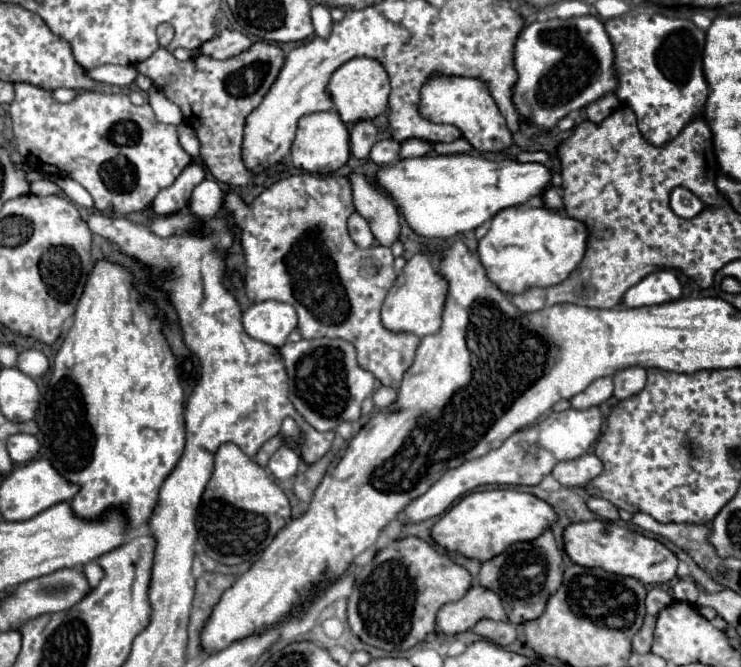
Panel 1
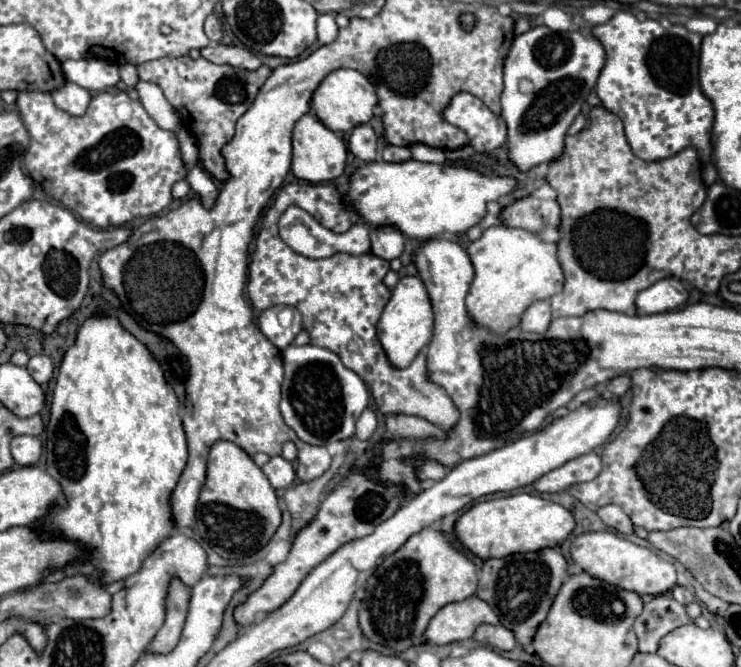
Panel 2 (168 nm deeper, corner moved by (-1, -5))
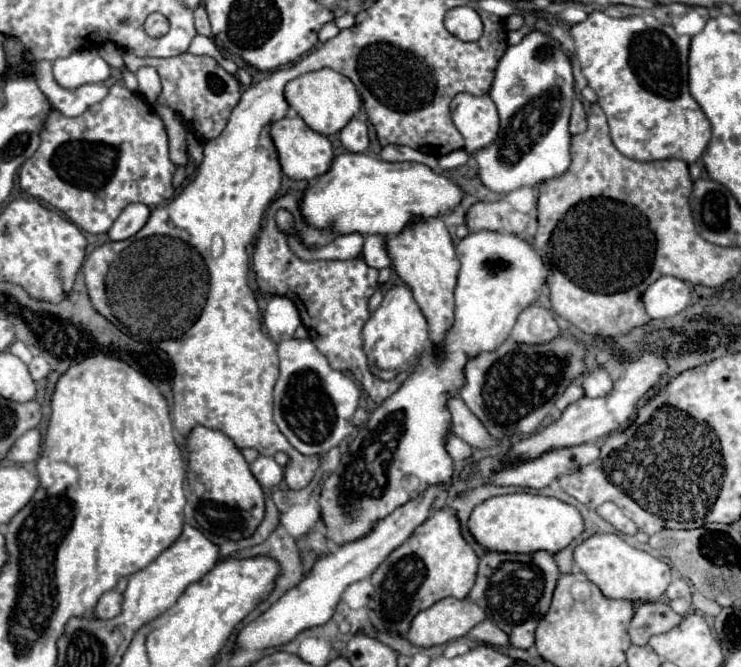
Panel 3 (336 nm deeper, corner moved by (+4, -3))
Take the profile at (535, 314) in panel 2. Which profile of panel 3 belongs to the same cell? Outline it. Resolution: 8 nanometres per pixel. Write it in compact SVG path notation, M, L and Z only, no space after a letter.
M529 305L525 311L521 311L511 331L511 339L525 345L541 345L543 341L553 341L559 333L561 329L549 309Z

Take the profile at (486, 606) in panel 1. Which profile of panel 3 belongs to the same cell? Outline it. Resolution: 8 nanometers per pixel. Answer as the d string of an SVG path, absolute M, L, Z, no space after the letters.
M445 597L413 617L407 639L417 647L443 645L447 641L465 637L469 629L483 619L483 609L473 601Z

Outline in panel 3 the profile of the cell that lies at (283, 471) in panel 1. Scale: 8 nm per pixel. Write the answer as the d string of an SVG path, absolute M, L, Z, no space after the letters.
M259 455L249 467L261 487L273 487L283 481L283 467L279 467L273 457Z

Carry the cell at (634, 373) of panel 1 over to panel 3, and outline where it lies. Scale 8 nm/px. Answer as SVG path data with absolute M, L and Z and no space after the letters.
M593 369L589 373L583 373L583 391L587 397L603 397L611 391L613 381L603 369Z

